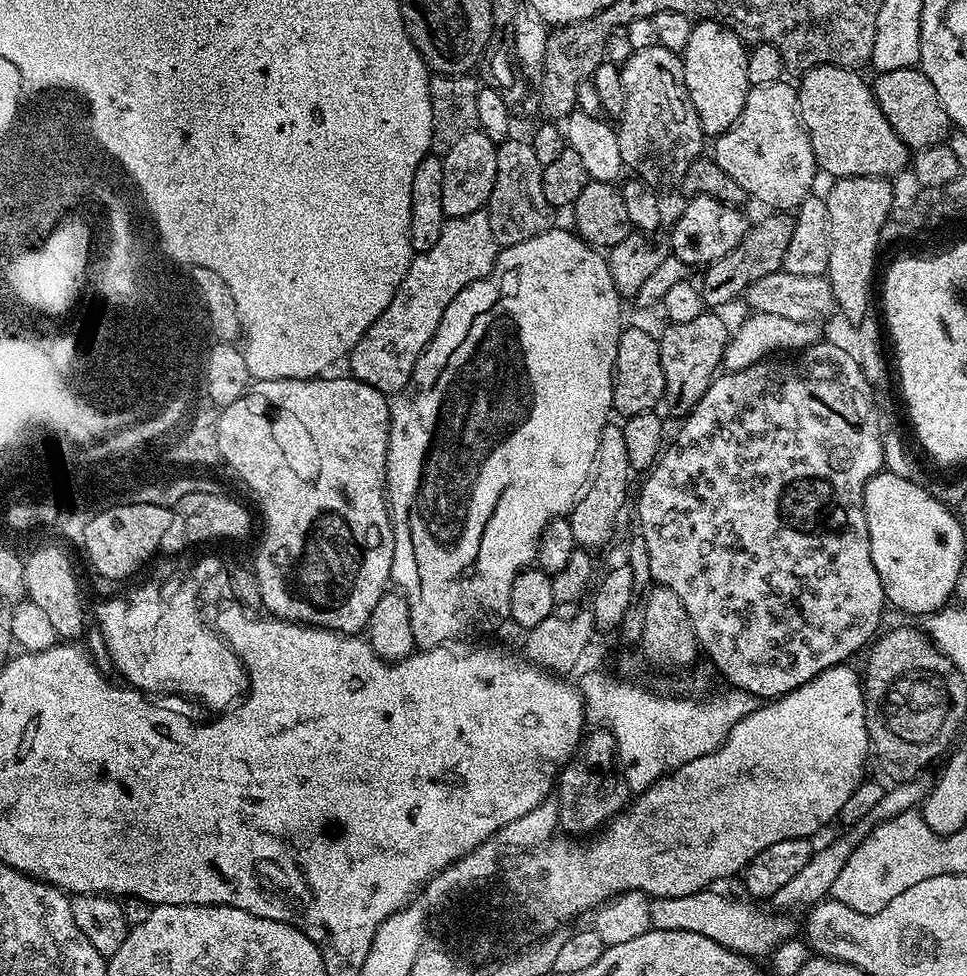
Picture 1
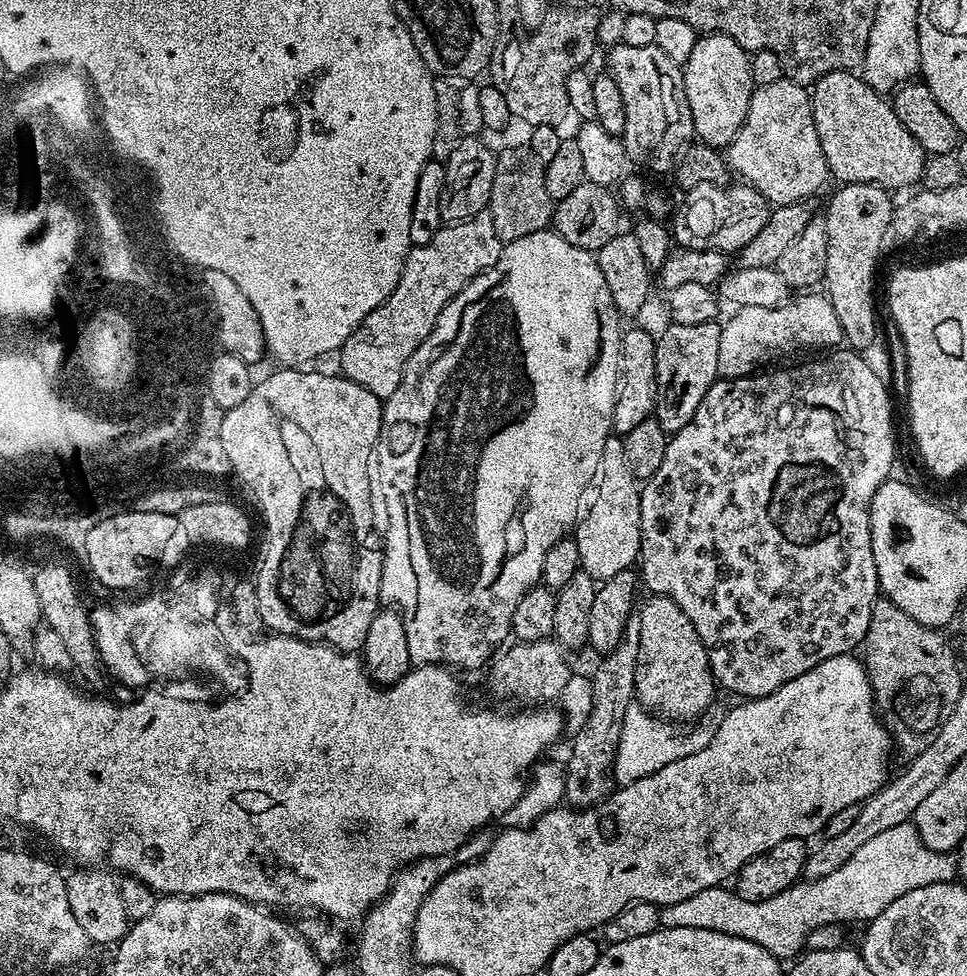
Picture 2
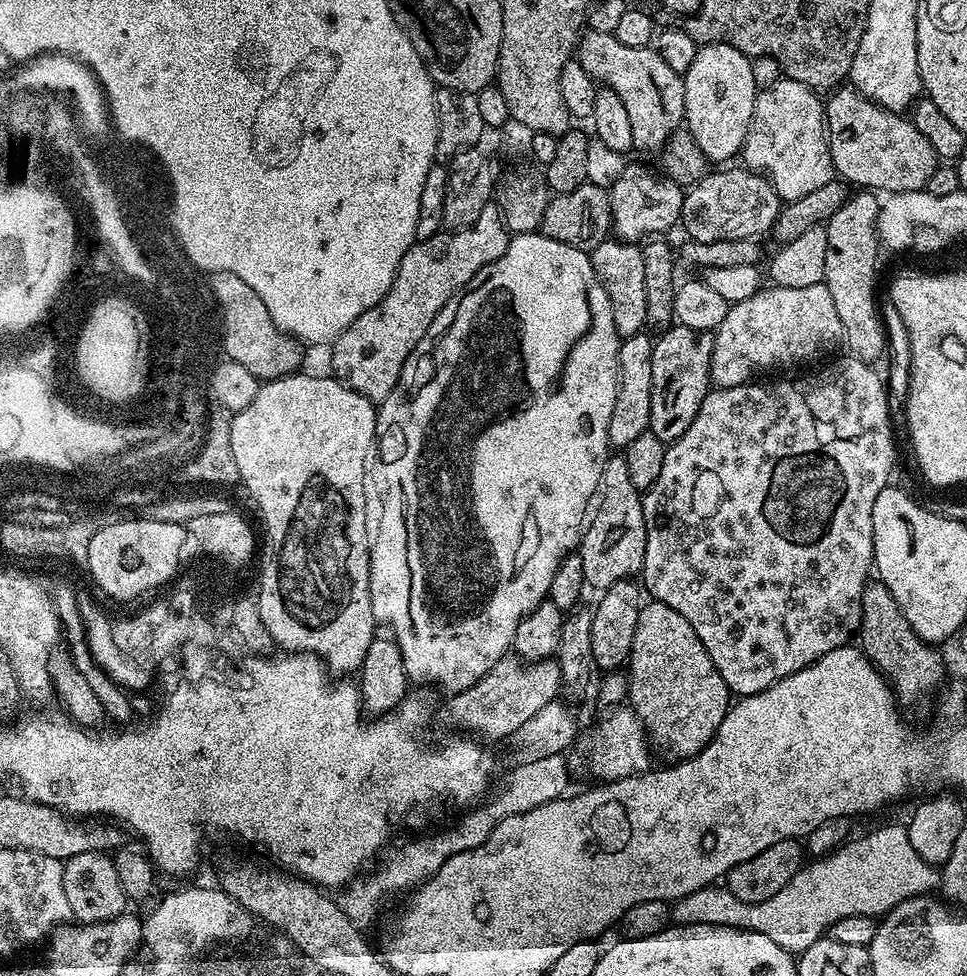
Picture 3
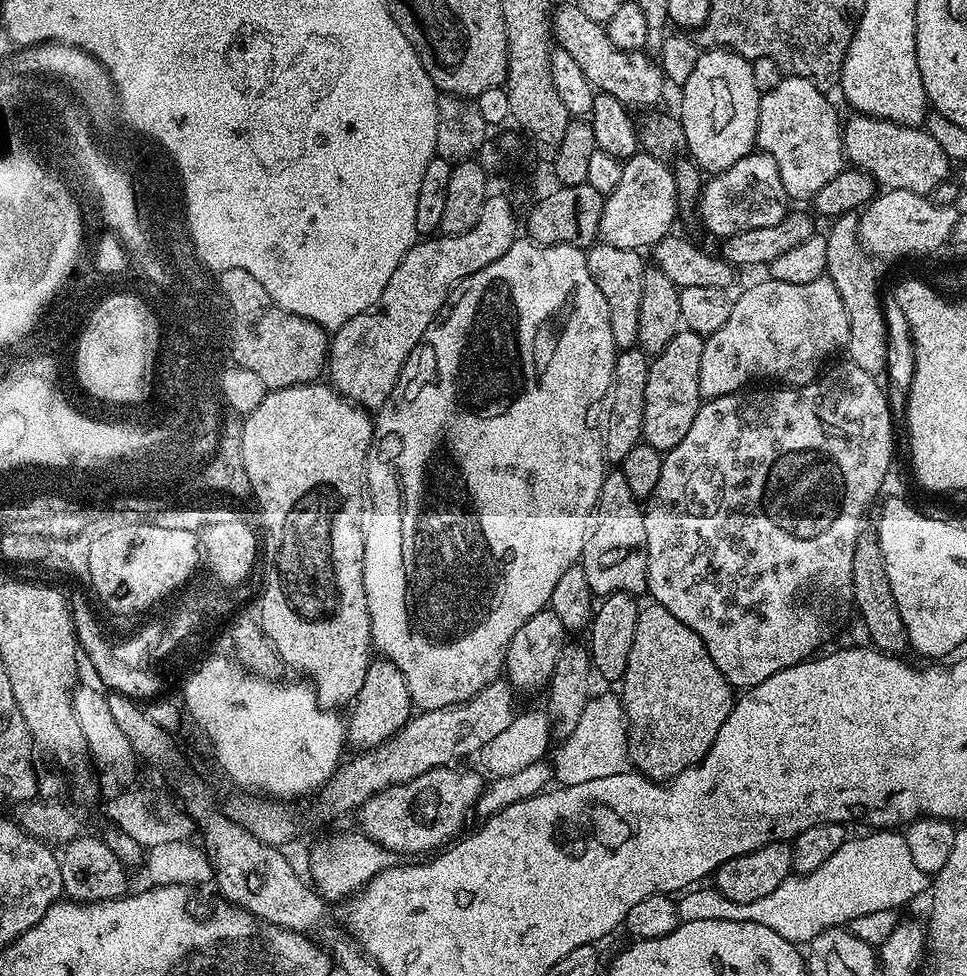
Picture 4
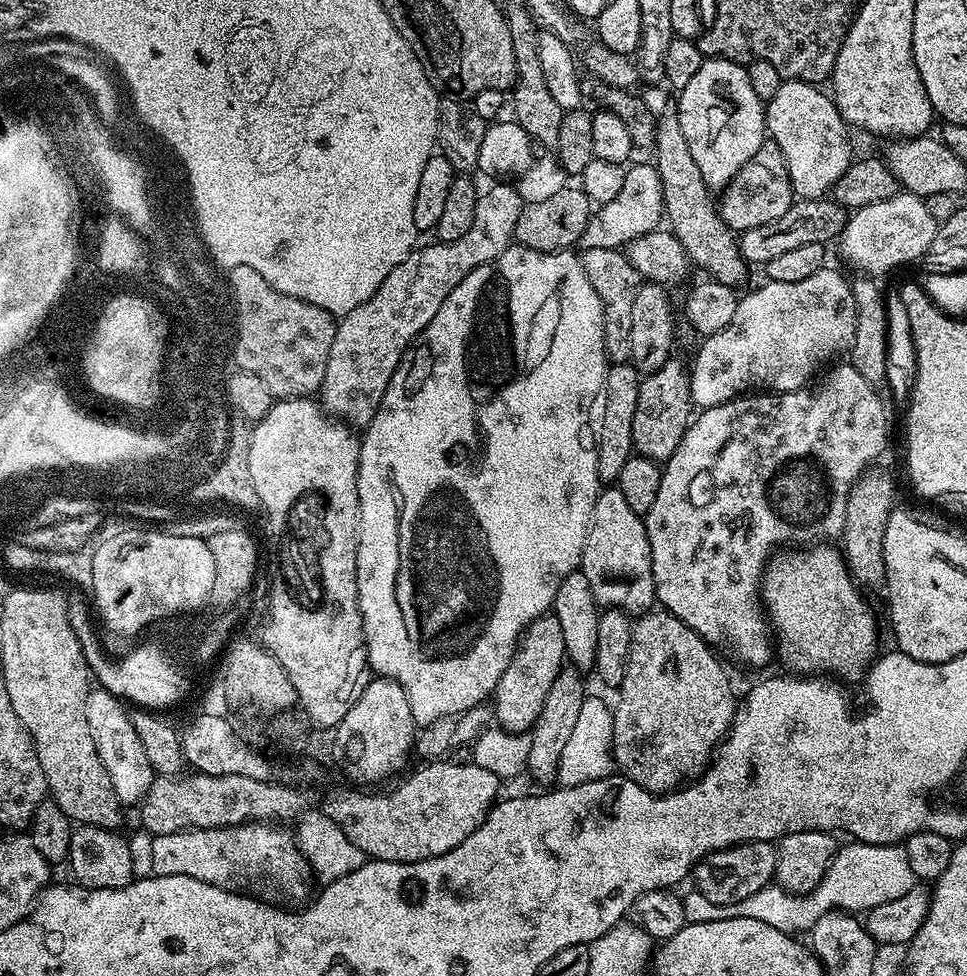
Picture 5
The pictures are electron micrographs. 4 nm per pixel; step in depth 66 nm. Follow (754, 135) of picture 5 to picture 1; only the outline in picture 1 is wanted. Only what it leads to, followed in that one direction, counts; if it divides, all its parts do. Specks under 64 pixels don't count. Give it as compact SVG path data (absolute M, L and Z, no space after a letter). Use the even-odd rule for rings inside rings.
M701 20L693 23L690 42L686 42L682 57L685 68L686 90L690 94L690 102L694 102L694 110L698 114L705 137L721 136L722 133L734 126L734 122L742 114L750 87L746 78L748 54L749 49L746 47L745 41L741 40L727 24L719 20Z

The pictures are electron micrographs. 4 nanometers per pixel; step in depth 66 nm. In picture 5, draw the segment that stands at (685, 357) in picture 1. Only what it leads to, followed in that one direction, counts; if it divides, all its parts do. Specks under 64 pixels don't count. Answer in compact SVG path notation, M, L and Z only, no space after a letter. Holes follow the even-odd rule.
M669 358L658 370L641 379L638 402L632 414L632 447L639 455L657 462L667 462L678 450L684 432L694 416L694 405L688 381L689 369L677 358Z

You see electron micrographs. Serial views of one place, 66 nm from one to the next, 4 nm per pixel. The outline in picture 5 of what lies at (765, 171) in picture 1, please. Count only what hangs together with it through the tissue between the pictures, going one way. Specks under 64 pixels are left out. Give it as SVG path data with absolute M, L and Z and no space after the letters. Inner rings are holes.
M784 80L778 94L766 102L764 123L771 143L782 150L793 193L802 200L827 197L832 187L846 174L854 159L848 145L849 125L836 109L836 101L827 91L804 80Z

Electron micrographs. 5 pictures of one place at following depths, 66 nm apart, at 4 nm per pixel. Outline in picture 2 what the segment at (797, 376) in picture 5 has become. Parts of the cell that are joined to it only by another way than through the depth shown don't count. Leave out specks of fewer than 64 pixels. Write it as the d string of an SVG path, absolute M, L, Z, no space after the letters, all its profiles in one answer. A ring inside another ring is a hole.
M800 294L800 296L795 300L795 298L789 299L787 302L779 304L776 308L771 308L770 306L746 306L745 308L736 308L733 311L733 316L729 318L728 321L723 321L722 324L722 343L718 346L718 370L720 371L720 376L726 380L733 380L739 376L750 376L753 375L757 370L763 369L768 366L775 356L788 356L791 352L804 352L807 348L824 348L820 350L828 350L833 346L839 345L836 343L841 343L842 333L840 330L840 323L838 322L838 314L834 314L834 306L828 301L827 295L820 294L820 296L812 296L816 294Z

